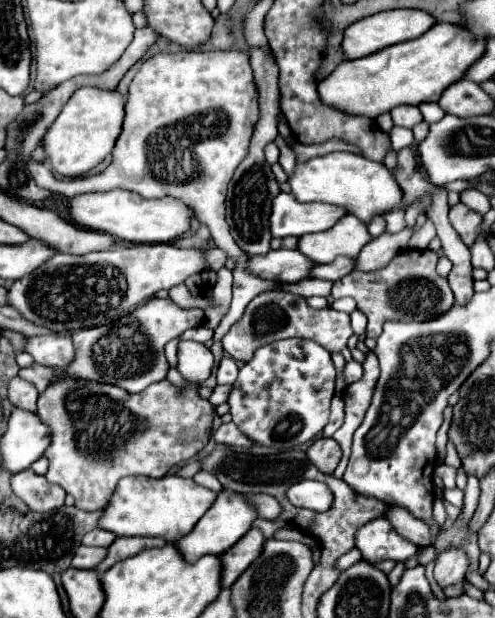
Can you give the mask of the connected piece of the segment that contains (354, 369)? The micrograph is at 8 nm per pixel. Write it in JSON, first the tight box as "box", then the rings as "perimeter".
{"box":[344,360,362,384],"perimeter":[[[354,360],[348,362],[346,368],[344,368],[344,380],[346,380],[346,384],[352,384],[352,382],[356,382],[360,378],[362,378],[362,366],[358,362],[354,362]]]}

